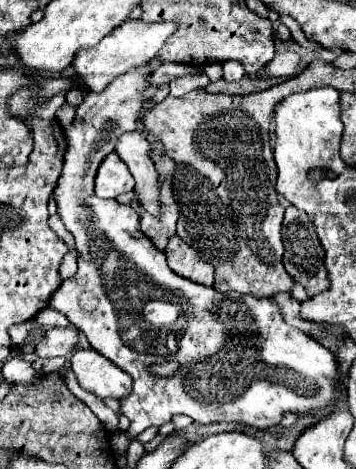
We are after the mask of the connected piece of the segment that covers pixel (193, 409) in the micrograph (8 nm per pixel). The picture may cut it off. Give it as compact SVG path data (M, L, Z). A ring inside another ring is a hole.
M145 65L145 67L139 67L139 69L133 69L121 77L117 77L105 91L101 93L87 93L85 101L77 107L77 115L71 123L71 127L65 127L65 139L67 139L67 153L65 153L65 165L63 165L63 171L61 171L61 177L57 181L57 189L55 189L55 201L57 201L57 213L61 215L67 231L73 233L75 237L75 243L77 243L77 253L79 253L79 269L73 277L65 279L59 287L59 291L55 291L55 295L51 297L51 307L57 309L59 313L63 313L71 323L75 323L75 327L87 335L89 339L89 345L99 351L101 355L105 355L109 361L113 361L117 367L121 367L125 373L129 373L133 377L133 391L131 395L123 397L119 403L119 415L127 417L131 421L129 429L125 431L129 441L133 441L141 431L145 431L147 427L161 427L163 423L171 421L175 415L187 415L191 417L193 421L197 423L215 423L215 421L227 421L227 423L243 423L243 425L249 425L249 427L255 427L255 429L269 429L269 427L275 427L279 425L281 417L291 411L291 413L305 413L305 415L311 415L311 411L315 409L327 409L327 403L331 405L331 399L335 397L335 385L339 383L339 373L337 373L337 363L335 363L335 357L331 351L327 351L323 345L319 345L315 339L309 339L303 331L287 325L283 319L281 319L281 313L279 313L279 307L269 299L257 299L253 295L243 295L243 293L237 293L237 291L229 291L229 293L221 293L213 287L203 287L201 283L195 283L195 281L189 281L189 279L183 279L179 277L177 273L173 273L165 261L165 253L159 251L141 231L139 231L139 215L137 211L131 207L131 205L121 205L117 203L115 199L99 199L97 195L93 195L93 179L95 179L95 173L97 173L97 167L99 163L107 157L107 153L111 153L115 149L115 141L117 137L123 133L123 131L135 131L137 125L139 125L139 119L141 119L141 109L143 109L143 91L149 87L149 77L151 73L151 67ZM175 323L181 323L183 325L183 331L173 331L173 325ZM149 327L157 333L155 337L149 337ZM167 359L171 361L177 361L179 363L179 371L175 375L169 375L169 377L159 377L159 375L151 375L151 365L155 363L165 363Z

